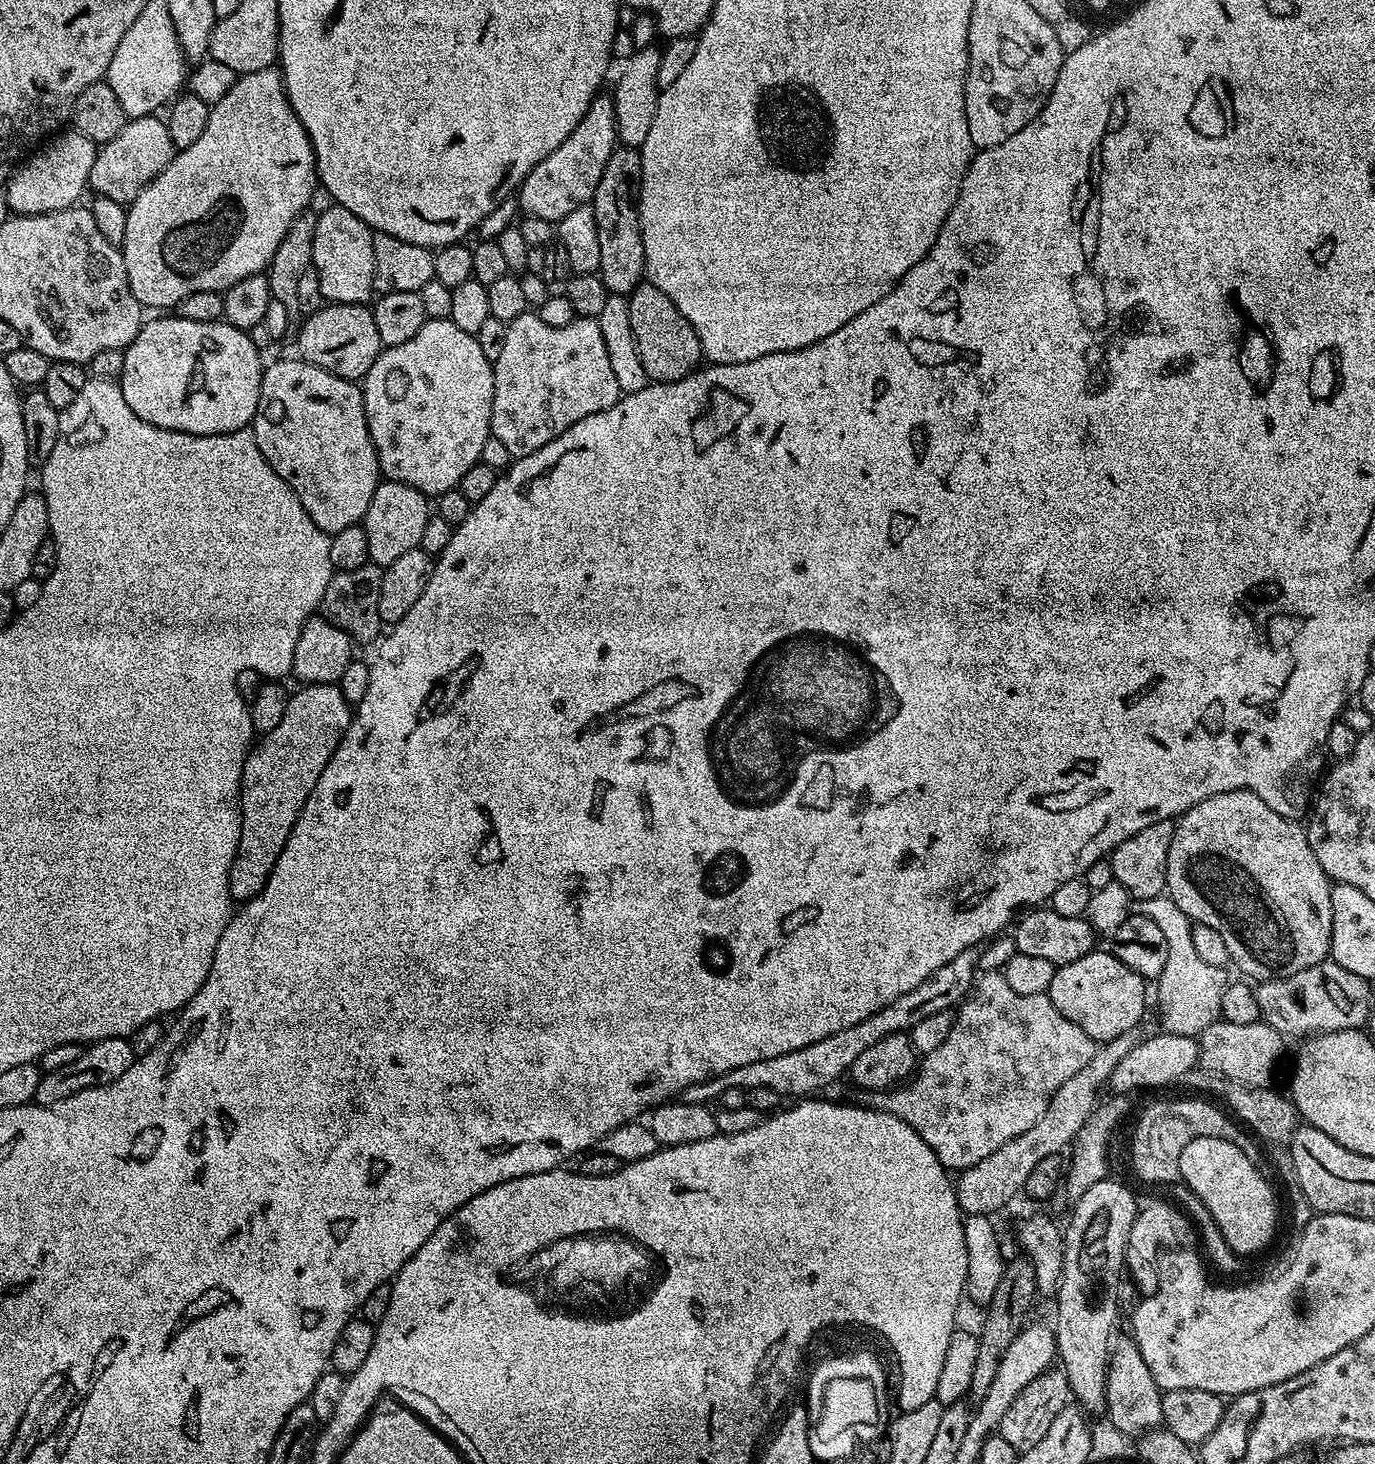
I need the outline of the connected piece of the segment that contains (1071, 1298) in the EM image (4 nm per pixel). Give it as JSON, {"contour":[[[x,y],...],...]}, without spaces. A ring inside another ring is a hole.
{"contour":[[[1107,1178],[1094,1183],[1071,1207],[1072,1217],[1068,1220],[1068,1228],[1066,1224],[1063,1229],[1062,1278],[1054,1297],[1056,1355],[1059,1367],[1068,1379],[1071,1399],[1089,1413],[1103,1413],[1108,1358],[1117,1335],[1116,1315],[1120,1312],[1116,1295],[1120,1292],[1120,1271],[1123,1273],[1126,1268],[1125,1249],[1137,1216],[1138,1203],[1126,1185]]]}

